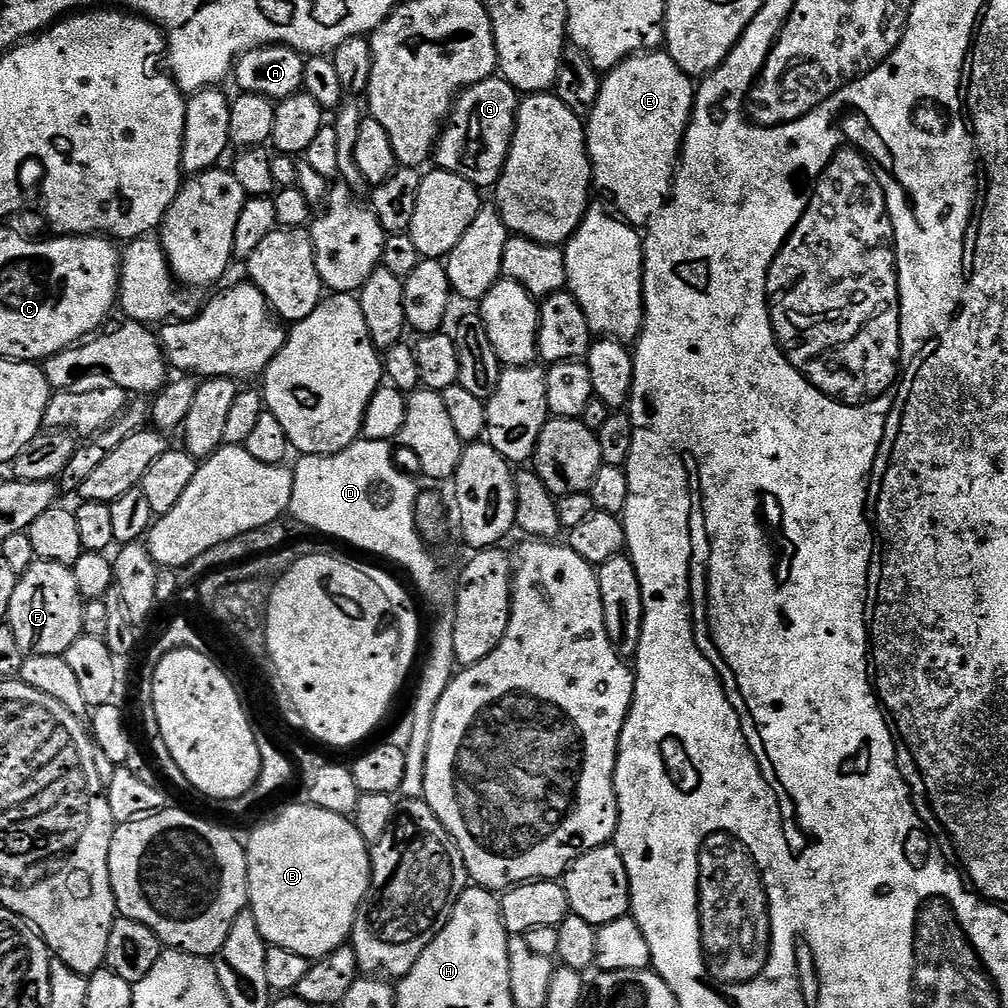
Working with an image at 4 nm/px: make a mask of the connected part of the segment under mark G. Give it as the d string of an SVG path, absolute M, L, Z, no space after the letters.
M503 78L483 80L464 89L456 97L447 121L436 141L434 164L437 169L466 178L481 190L491 189L506 166L512 135L516 129L518 93Z

